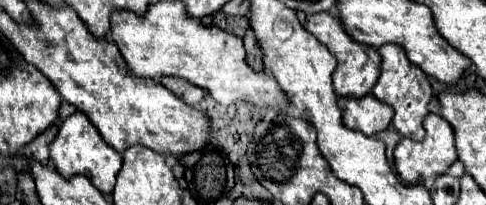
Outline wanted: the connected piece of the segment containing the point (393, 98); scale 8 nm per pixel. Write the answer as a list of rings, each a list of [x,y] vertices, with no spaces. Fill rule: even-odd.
[[[391,43],[383,45],[383,47],[379,47],[379,55],[383,59],[381,61],[381,75],[379,75],[371,93],[379,101],[393,107],[393,111],[395,111],[393,125],[403,137],[409,137],[413,141],[421,141],[425,137],[423,121],[429,115],[429,101],[433,97],[433,89],[427,81],[427,75],[407,59],[405,51],[399,45],[391,45]]]

